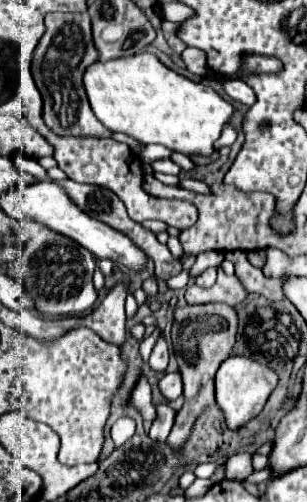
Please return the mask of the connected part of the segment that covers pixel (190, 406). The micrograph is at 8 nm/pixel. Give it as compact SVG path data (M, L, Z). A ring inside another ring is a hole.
M207 303L207 305L185 305L175 309L173 323L173 351L179 363L179 373L183 377L183 397L185 403L177 413L175 425L167 437L173 447L179 447L189 429L201 417L207 407L217 407L215 401L215 373L225 357L231 355L237 335L237 311L227 303Z

